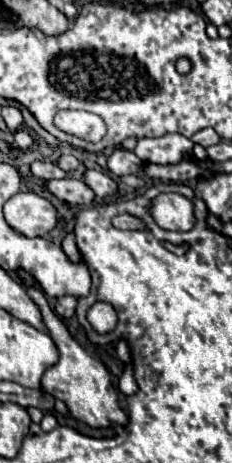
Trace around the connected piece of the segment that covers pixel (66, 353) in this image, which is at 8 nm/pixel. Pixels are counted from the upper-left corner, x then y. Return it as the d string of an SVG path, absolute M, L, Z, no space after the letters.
M27 287L27 295L39 305L43 313L43 321L47 325L49 335L53 337L57 349L59 349L59 361L57 365L49 367L41 379L41 387L45 393L53 395L55 399L65 401L71 415L89 427L115 427L115 425L127 425L127 413L119 405L119 397L115 387L111 385L111 375L107 367L93 359L67 331L67 327L59 321L59 317L49 307L49 301L45 299L45 293L39 287Z

